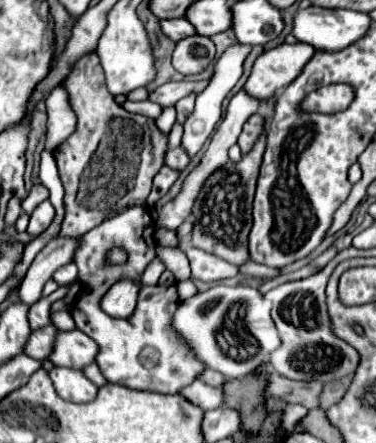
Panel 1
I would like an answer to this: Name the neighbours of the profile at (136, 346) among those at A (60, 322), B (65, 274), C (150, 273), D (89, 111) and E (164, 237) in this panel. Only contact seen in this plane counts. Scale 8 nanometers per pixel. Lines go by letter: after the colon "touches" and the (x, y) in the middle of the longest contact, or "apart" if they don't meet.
A: touches (72, 319)
B: touches (77, 270)
C: touches (147, 264)
D: touches (110, 217)
E: touches (155, 236)

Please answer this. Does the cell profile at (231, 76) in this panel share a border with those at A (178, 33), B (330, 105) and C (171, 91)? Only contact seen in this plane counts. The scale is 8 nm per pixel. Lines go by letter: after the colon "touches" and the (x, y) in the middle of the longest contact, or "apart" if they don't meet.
A: apart
B: apart
C: touches (203, 88)

